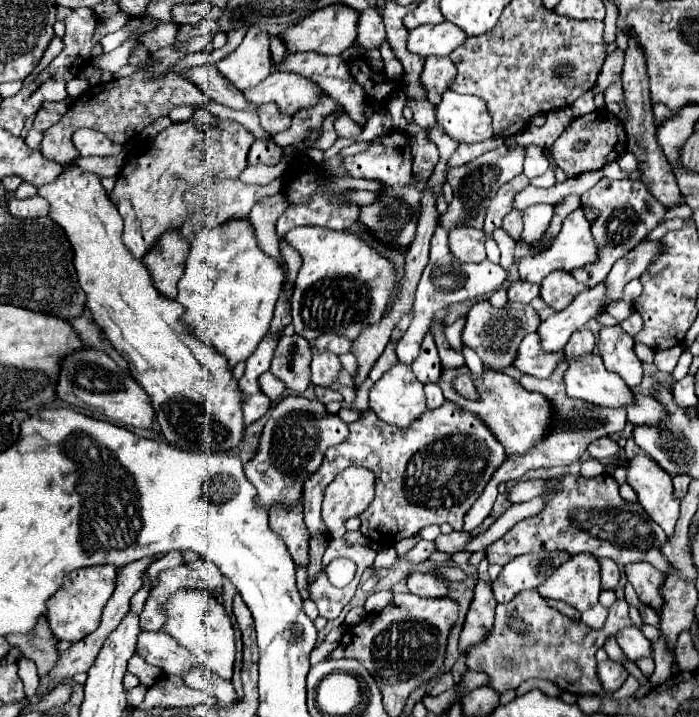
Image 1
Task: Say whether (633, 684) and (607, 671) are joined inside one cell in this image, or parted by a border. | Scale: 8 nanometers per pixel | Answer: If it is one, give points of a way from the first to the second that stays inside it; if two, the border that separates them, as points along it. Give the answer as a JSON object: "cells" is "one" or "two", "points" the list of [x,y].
{"cells":"two","points":[[609,695],[613,694],[614,692],[617,692],[617,690],[619,690],[623,686],[623,684],[626,682],[626,679],[630,675]]}

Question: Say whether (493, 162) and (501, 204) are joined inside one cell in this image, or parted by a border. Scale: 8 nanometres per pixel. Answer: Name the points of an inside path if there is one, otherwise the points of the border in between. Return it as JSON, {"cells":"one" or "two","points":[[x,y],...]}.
{"cells":"two","points":[[483,228],[486,209],[489,207],[489,202],[497,195],[499,188],[515,178],[515,176],[523,173]]}

